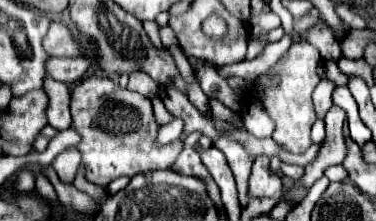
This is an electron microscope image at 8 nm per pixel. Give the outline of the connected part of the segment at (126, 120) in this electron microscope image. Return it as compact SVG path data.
M85 77L71 91L71 129L81 135L77 145L81 153L81 167L85 169L85 179L95 185L109 185L117 177L133 179L137 173L171 169L183 151L183 141L173 141L169 145L159 145L155 113L151 101L141 93L121 89L109 77Z

